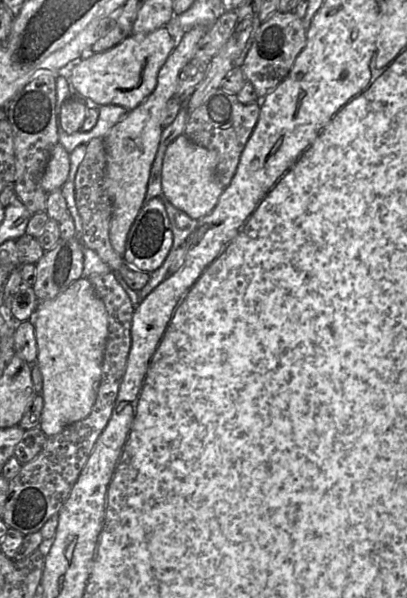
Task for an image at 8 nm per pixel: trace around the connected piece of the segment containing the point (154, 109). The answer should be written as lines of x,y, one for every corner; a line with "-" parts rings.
196,26
186,32
161,67
154,91
136,108
128,110
103,138
107,153
105,188
112,200
109,238
114,250
124,255
127,235
144,205
150,170
163,130
163,112
167,102
176,94
181,71
193,59
199,41
209,27

